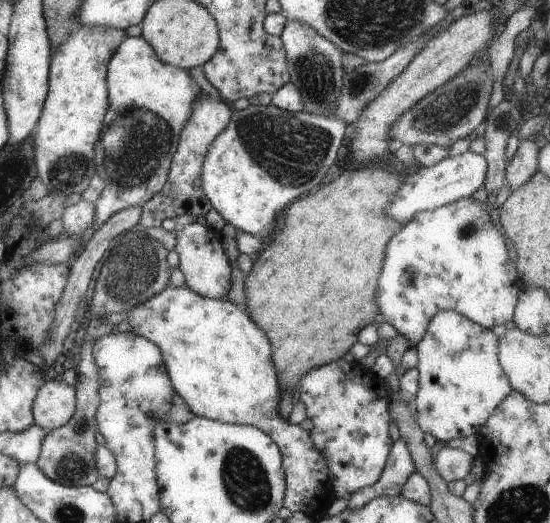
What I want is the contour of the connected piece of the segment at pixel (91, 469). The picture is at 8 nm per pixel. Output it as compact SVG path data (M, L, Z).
M85 338L79 345L79 358L76 362L76 382L75 388L75 411L62 426L52 429L43 438L41 449L34 463L40 472L43 472L52 482L71 486L90 486L98 479L95 450L97 447L94 441L94 432L97 430L95 412L99 403L97 366L93 359L94 340Z

